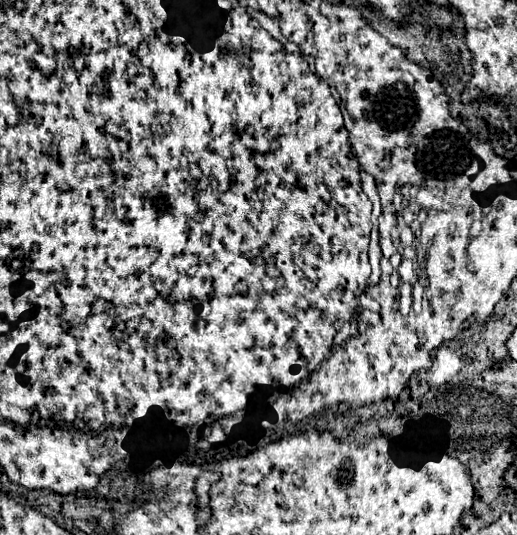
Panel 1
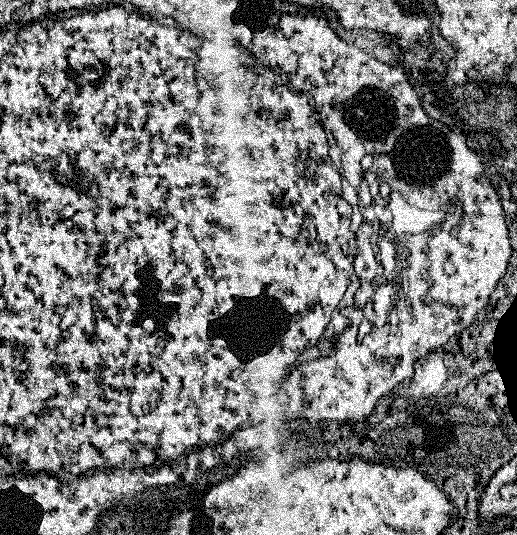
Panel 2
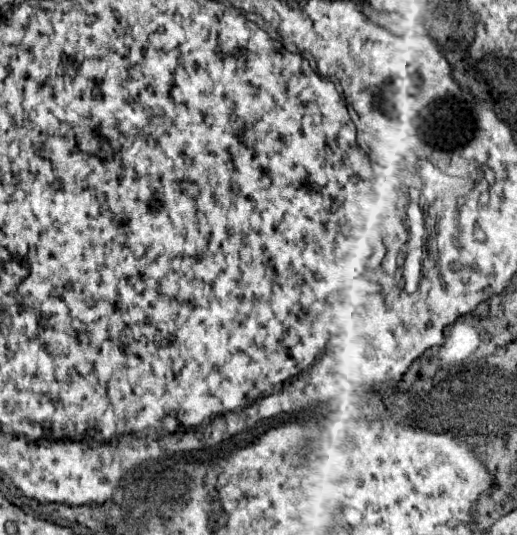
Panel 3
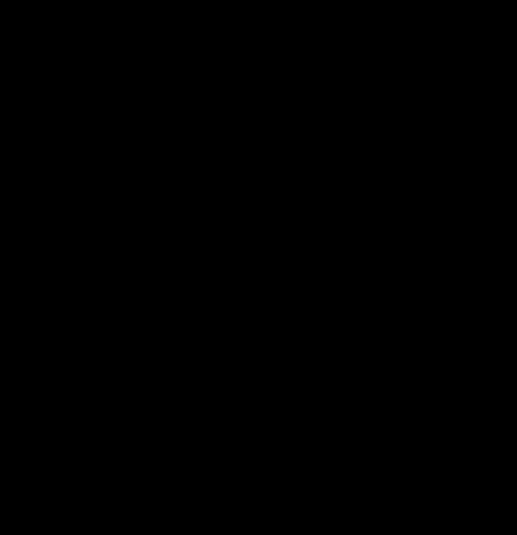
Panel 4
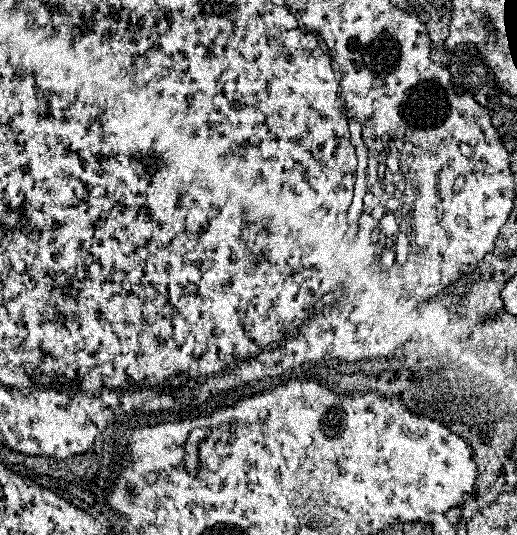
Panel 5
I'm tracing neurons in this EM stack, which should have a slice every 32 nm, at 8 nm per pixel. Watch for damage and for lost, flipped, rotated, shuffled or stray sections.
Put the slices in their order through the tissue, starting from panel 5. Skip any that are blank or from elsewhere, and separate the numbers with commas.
5, 1, 3, 2

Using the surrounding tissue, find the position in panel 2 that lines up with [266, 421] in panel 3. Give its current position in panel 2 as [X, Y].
[243, 453]

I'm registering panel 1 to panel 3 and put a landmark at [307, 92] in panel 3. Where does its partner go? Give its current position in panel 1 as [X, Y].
[304, 93]

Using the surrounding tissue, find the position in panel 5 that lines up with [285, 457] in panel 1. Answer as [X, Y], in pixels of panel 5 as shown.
[269, 404]

